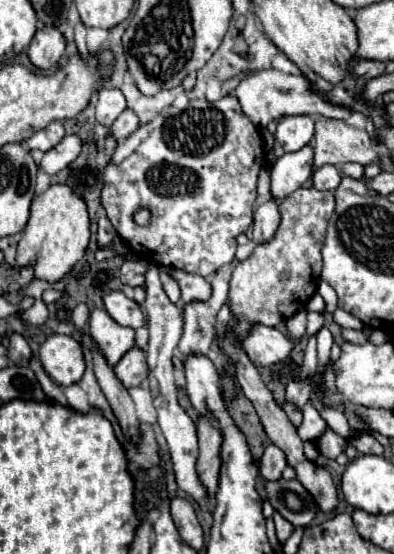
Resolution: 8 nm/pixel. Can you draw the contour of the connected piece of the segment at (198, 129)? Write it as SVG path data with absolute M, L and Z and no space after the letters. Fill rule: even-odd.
M235 96L217 102L191 100L187 108L165 108L153 122L139 126L121 146L117 146L105 170L101 202L107 218L129 250L145 262L157 266L173 266L191 274L209 276L217 268L231 264L235 258L235 238L253 224L253 202L257 198L257 174L265 164L261 134L243 114ZM139 206L151 208L151 224L137 226L133 214Z

